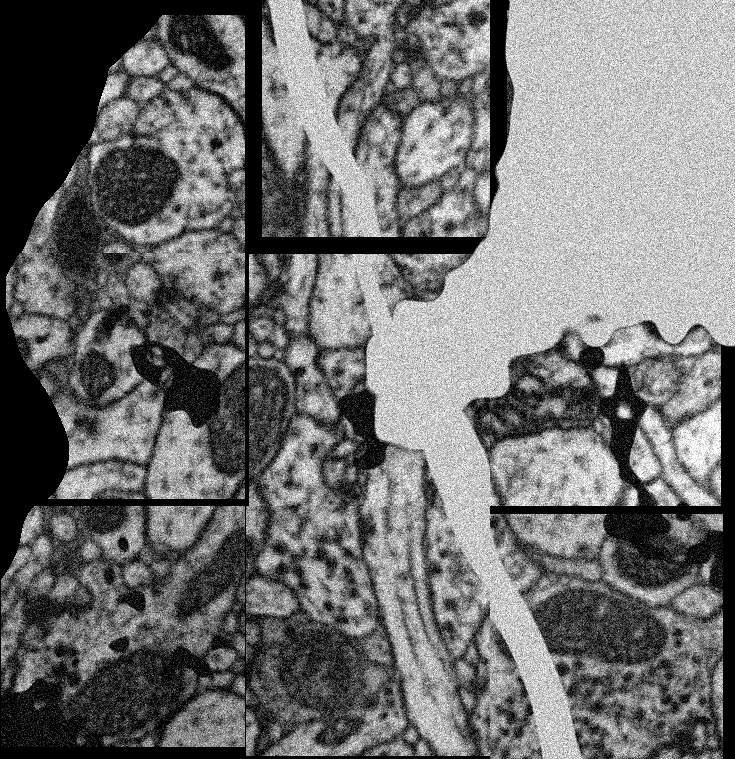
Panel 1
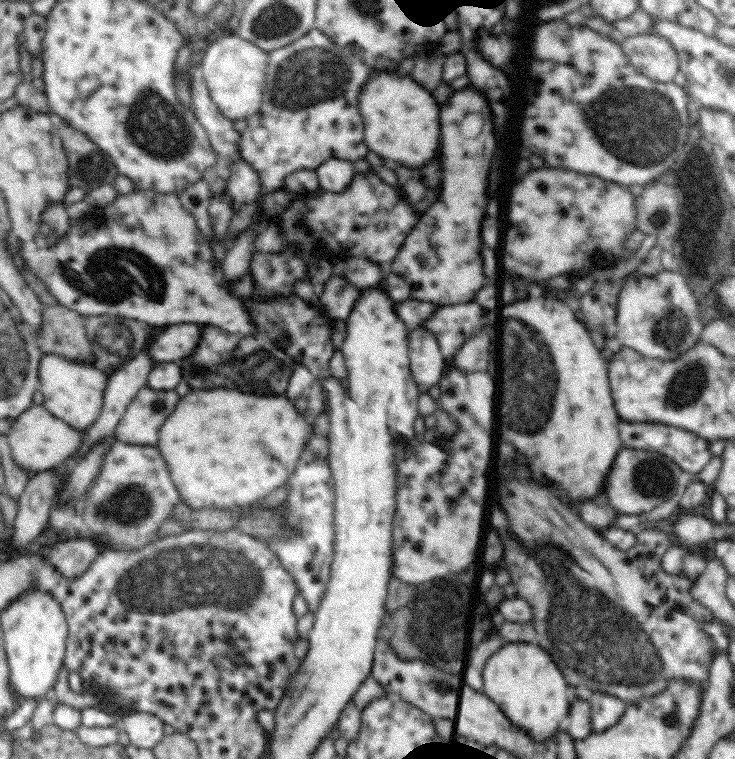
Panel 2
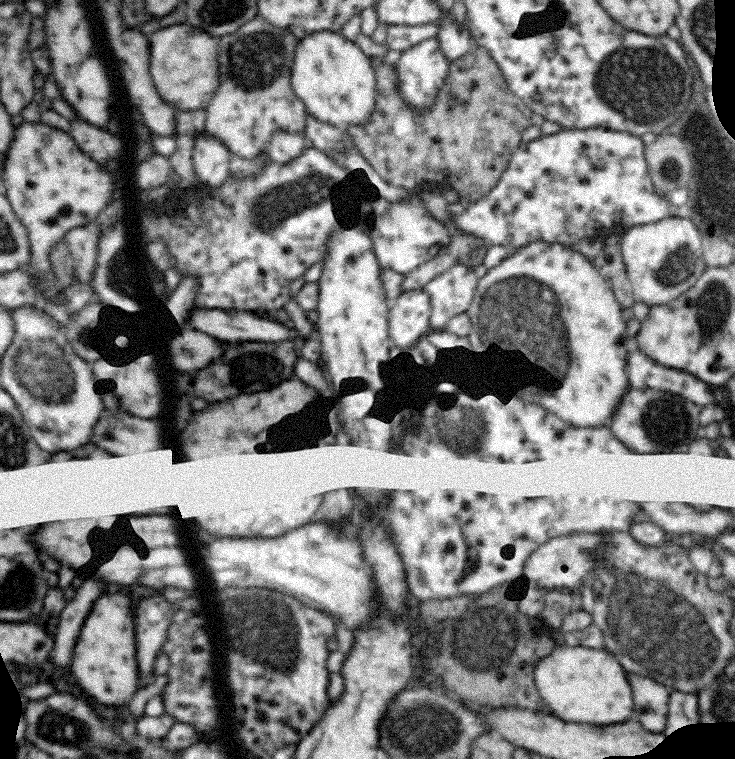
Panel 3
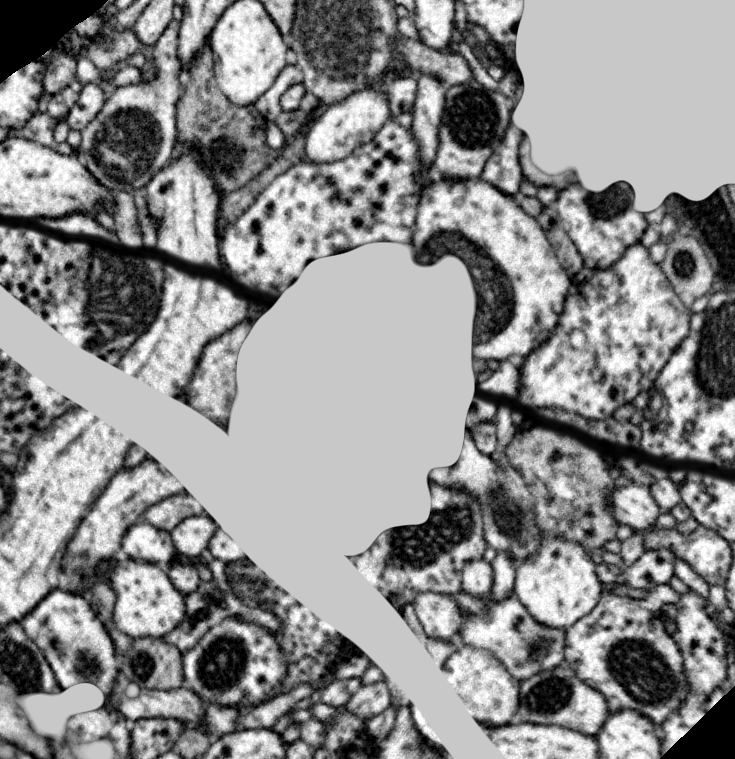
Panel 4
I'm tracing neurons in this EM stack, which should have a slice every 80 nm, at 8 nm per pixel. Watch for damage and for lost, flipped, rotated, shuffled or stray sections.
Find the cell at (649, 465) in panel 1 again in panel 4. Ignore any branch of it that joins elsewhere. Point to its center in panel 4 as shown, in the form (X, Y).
(164, 513)

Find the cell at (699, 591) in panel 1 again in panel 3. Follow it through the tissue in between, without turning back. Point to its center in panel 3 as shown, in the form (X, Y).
(152, 614)

